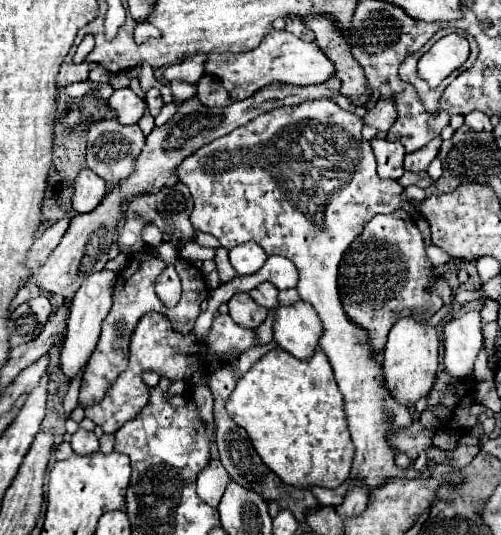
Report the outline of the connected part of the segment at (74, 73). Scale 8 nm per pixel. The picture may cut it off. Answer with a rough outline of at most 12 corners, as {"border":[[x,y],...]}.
{"border":[[62,64],[58,86],[86,80],[86,64]]}

